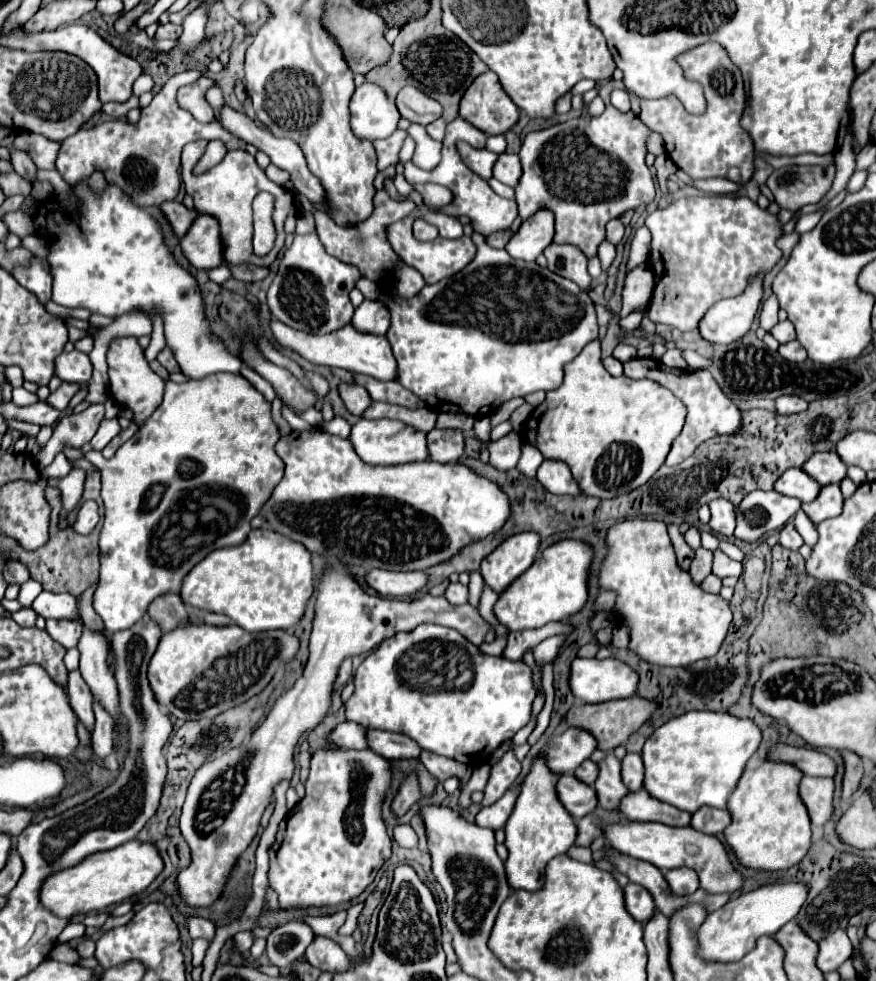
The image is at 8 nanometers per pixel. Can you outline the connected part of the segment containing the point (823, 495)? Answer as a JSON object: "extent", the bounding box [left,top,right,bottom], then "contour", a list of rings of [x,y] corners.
{"extent":[802,485,842,523],"contour":[[[824,485],[820,489],[820,497],[816,497],[816,501],[812,503],[804,503],[802,509],[806,511],[806,515],[810,517],[812,523],[820,523],[824,519],[836,517],[842,513],[842,493],[840,493],[840,485]]]}

